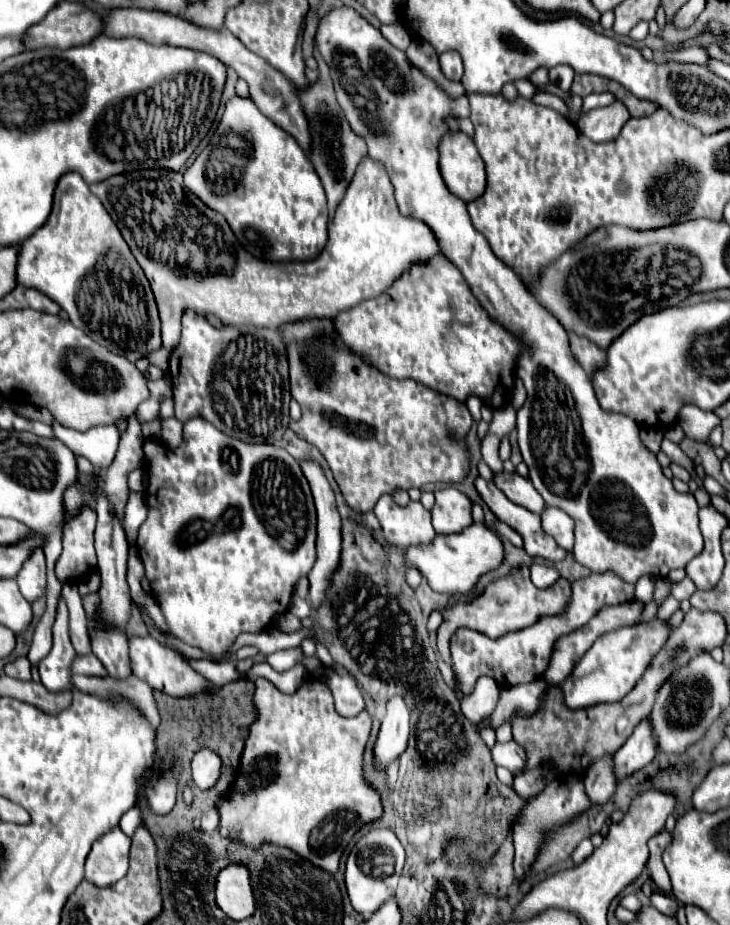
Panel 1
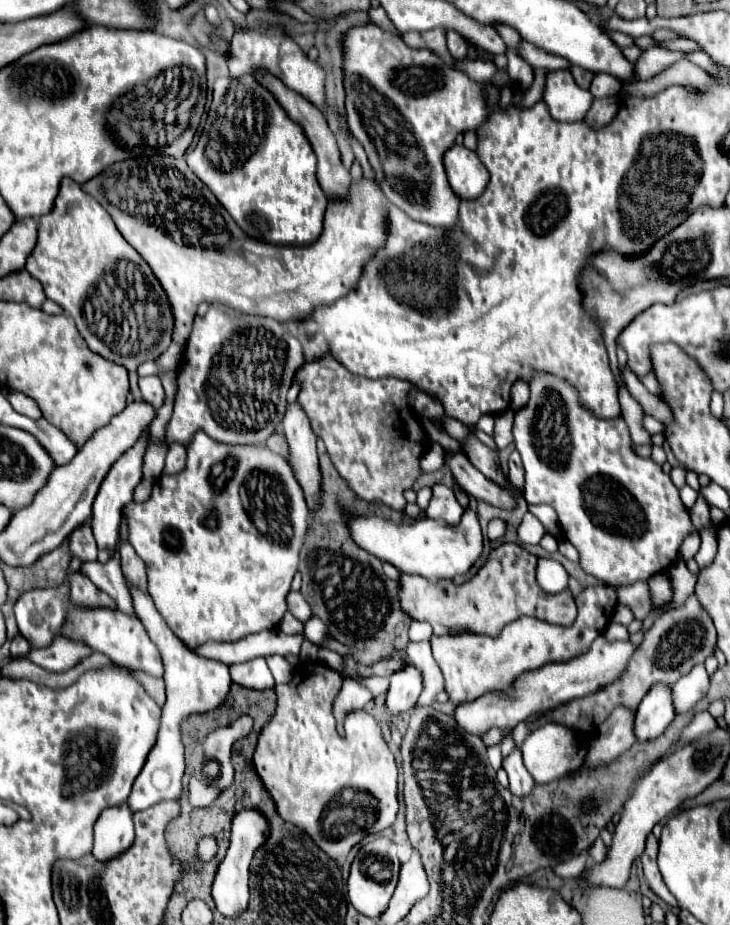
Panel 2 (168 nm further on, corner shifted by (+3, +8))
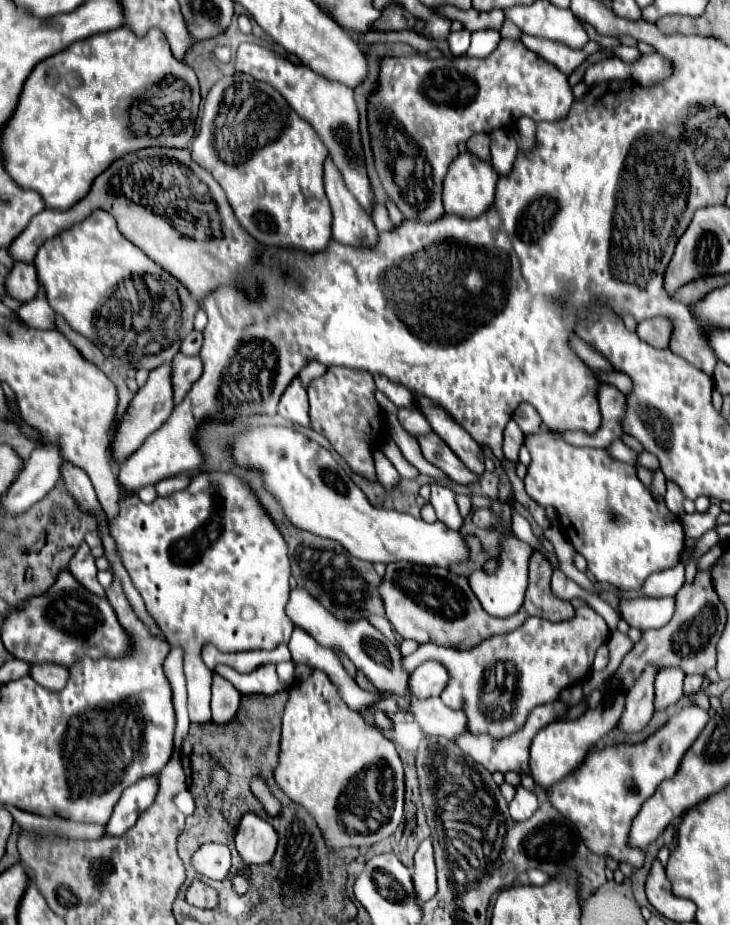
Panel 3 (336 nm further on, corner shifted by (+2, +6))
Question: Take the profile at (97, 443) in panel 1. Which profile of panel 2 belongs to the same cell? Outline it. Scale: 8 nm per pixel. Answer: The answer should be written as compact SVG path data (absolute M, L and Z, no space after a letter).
M10 389L6 390L6 398L18 413L30 417L34 420L40 419L42 413L38 408L38 405L32 398L26 396L22 392L18 392Z

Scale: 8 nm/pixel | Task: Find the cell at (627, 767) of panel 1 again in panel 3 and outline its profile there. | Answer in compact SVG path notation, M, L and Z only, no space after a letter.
M679 668L659 670L655 678L655 710L665 710L681 700L683 678L685 674L679 672Z

